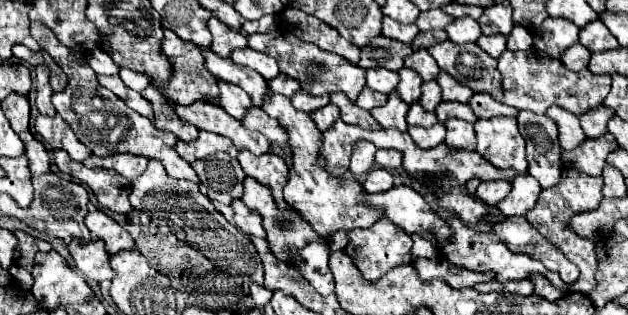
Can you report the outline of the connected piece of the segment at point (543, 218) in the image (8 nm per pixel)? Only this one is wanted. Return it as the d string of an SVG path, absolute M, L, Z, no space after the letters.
M569 170L569 174L563 174L559 184L555 184L553 188L547 188L547 190L541 190L539 194L539 200L537 204L533 206L533 210L527 212L527 222L533 224L539 234L543 238L547 238L557 250L561 250L569 262L573 262L579 270L581 270L581 276L577 282L573 282L569 286L571 292L581 292L581 294L589 294L593 288L595 288L595 272L597 272L597 266L599 266L599 260L597 260L597 252L595 252L595 244L593 242L587 242L585 238L581 238L579 234L575 234L569 226L571 218L585 212L585 210L595 210L595 206L599 206L603 194L601 194L601 188L603 188L603 178L597 176L587 176L587 174L579 174L575 170Z

